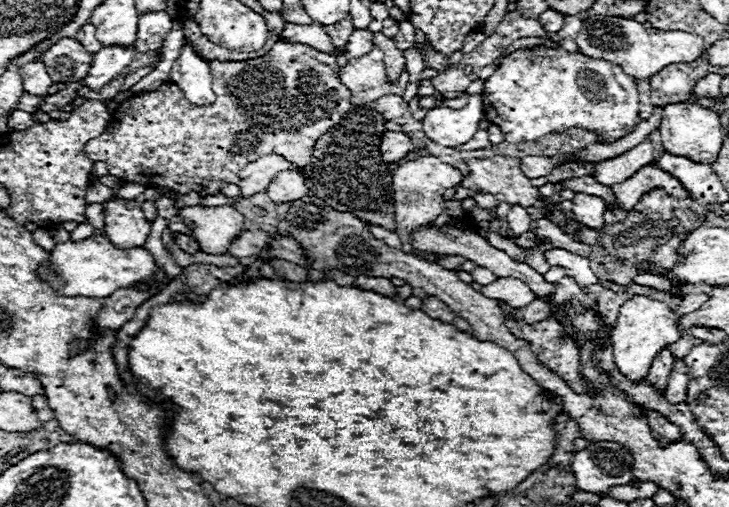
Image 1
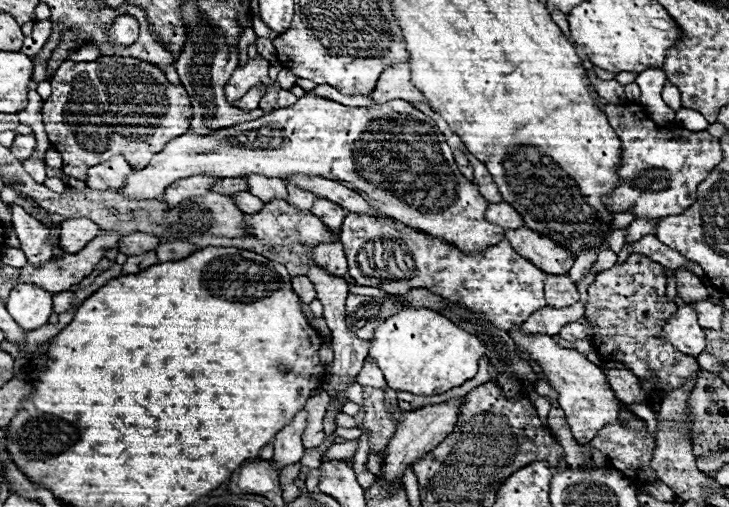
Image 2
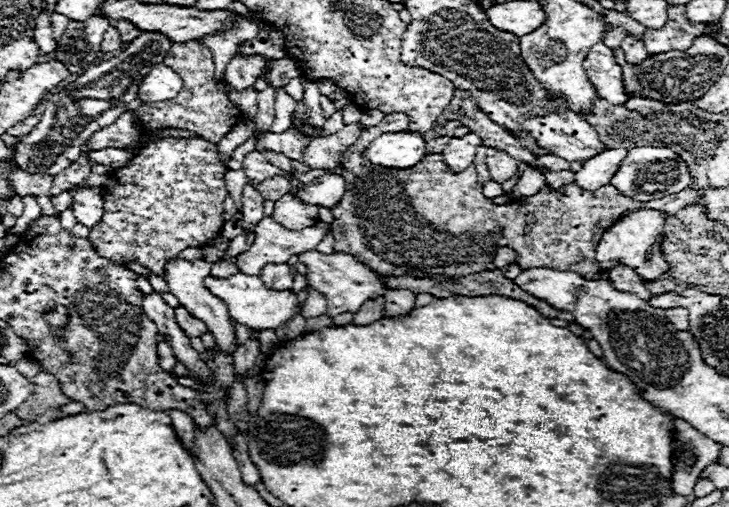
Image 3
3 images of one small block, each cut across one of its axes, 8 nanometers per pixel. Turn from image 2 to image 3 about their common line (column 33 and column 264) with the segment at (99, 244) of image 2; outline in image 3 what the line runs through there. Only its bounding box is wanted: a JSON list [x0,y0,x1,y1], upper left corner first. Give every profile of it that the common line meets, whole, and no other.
[260,264,292,290]

